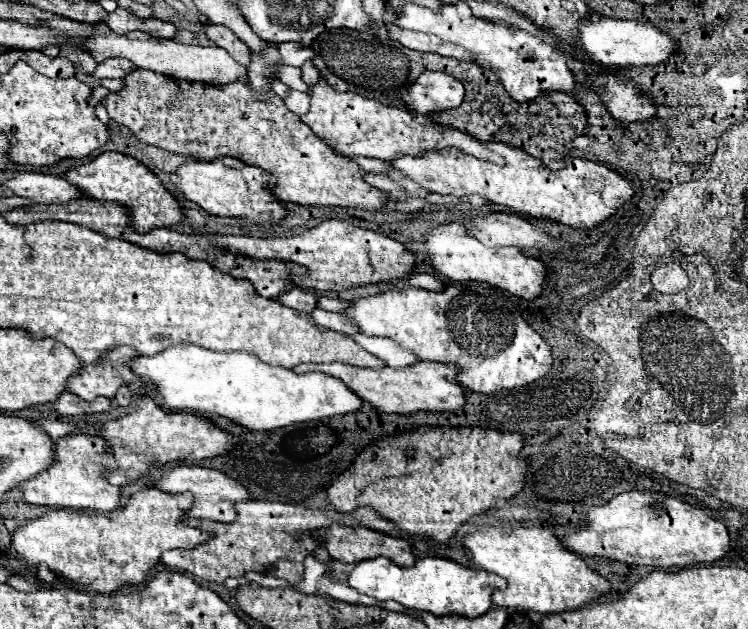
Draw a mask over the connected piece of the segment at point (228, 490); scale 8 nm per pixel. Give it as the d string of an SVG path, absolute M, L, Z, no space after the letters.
M176 466L168 474L162 476L162 480L156 484L164 492L192 492L194 496L194 508L188 512L188 516L194 518L210 518L216 522L232 522L236 520L236 502L246 502L250 500L250 492L246 486L236 482L234 478L228 478L224 472L214 470L214 468L204 468L204 466Z

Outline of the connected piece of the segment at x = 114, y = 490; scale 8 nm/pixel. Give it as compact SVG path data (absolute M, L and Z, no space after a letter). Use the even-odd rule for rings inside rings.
M72 434L56 440L56 454L58 454L56 464L52 464L50 470L22 484L24 500L36 506L66 508L66 510L96 510L96 512L116 510L120 506L120 488L112 486L102 476L102 472L114 470L118 466L106 448L108 444L104 438L88 434Z

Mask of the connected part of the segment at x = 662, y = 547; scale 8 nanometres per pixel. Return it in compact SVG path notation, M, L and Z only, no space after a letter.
M624 492L614 496L606 506L596 506L588 514L588 526L584 530L568 530L564 536L564 546L574 550L580 556L602 556L628 564L646 564L658 568L670 566L694 566L700 562L716 562L722 560L730 550L730 536L724 522L718 522L706 516L700 508L694 508L686 502L680 502L666 494L656 492Z

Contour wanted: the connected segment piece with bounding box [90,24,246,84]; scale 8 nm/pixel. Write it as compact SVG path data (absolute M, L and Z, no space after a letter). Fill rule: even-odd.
M96 24L96 48L92 48L92 58L100 64L106 58L128 58L138 68L152 70L158 74L174 76L180 80L190 82L206 82L206 84L230 84L232 80L246 80L246 68L238 64L224 48L218 46L188 46L174 40L154 38L146 32L128 32L128 34L114 34L106 28L106 24Z

